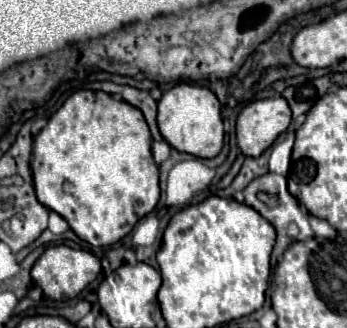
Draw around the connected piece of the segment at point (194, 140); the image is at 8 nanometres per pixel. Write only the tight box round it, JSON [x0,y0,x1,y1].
[158,84,224,158]

